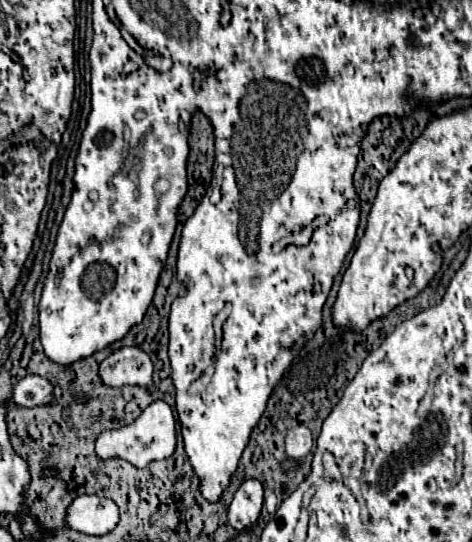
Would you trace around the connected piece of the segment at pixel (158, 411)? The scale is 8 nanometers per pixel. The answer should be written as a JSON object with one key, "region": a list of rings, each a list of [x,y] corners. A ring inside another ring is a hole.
{"region":[[[153,401],[131,425],[121,429],[103,431],[95,439],[95,455],[99,459],[125,459],[135,467],[145,467],[155,459],[167,459],[175,451],[175,419],[165,401]]]}

